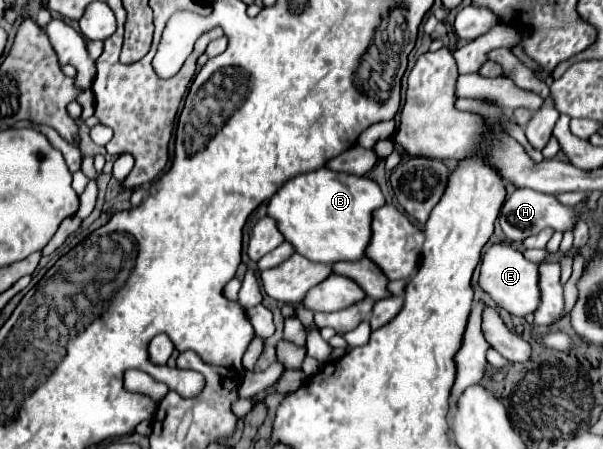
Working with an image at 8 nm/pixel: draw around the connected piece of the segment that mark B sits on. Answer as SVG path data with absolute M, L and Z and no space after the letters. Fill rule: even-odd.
M318 168L302 172L284 182L268 200L268 216L276 220L284 240L294 246L298 254L312 262L334 264L340 260L364 258L364 246L370 240L372 210L384 206L380 186L367 176L354 176Z

